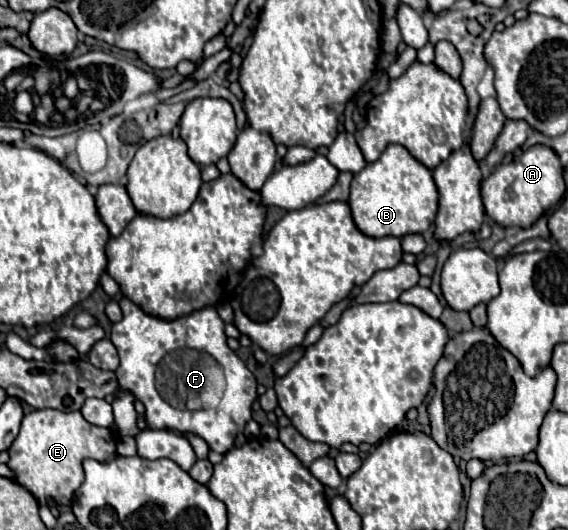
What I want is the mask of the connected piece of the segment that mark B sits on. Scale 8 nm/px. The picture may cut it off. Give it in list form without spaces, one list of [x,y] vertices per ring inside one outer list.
[[[389,144],[379,160],[369,162],[353,176],[349,206],[363,234],[371,238],[401,238],[405,234],[421,234],[431,226],[439,208],[439,192],[427,166],[423,166],[405,146]]]

